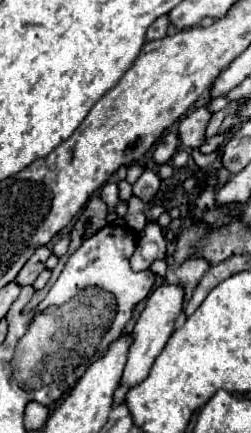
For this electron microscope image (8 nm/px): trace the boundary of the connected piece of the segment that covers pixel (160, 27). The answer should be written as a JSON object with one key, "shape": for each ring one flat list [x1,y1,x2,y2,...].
{"shape":[[161,16,157,18,149,30,147,30,147,40,157,40,157,38,165,38,167,36,167,28,169,28,169,18]]}

